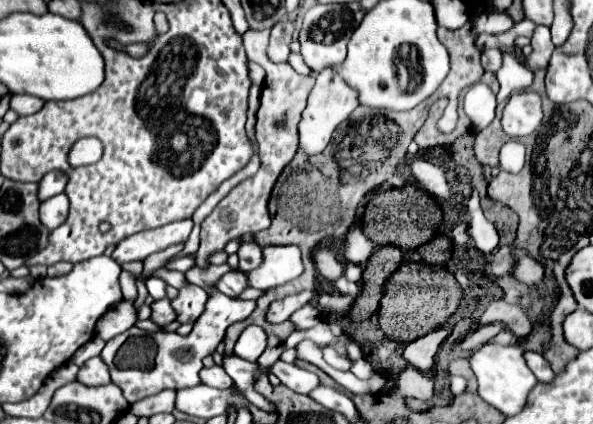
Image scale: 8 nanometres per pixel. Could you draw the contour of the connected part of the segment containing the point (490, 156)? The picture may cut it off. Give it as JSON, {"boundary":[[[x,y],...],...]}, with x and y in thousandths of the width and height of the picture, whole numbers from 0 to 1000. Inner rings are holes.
{"boundary":[[[853,241],[840,245],[836,274],[830,290],[816,309],[803,314],[799,356],[803,356],[803,373],[815,389],[840,392],[841,387],[841,356],[847,342],[850,342],[850,333],[857,328],[850,318],[845,295],[847,264],[852,248]]]}

